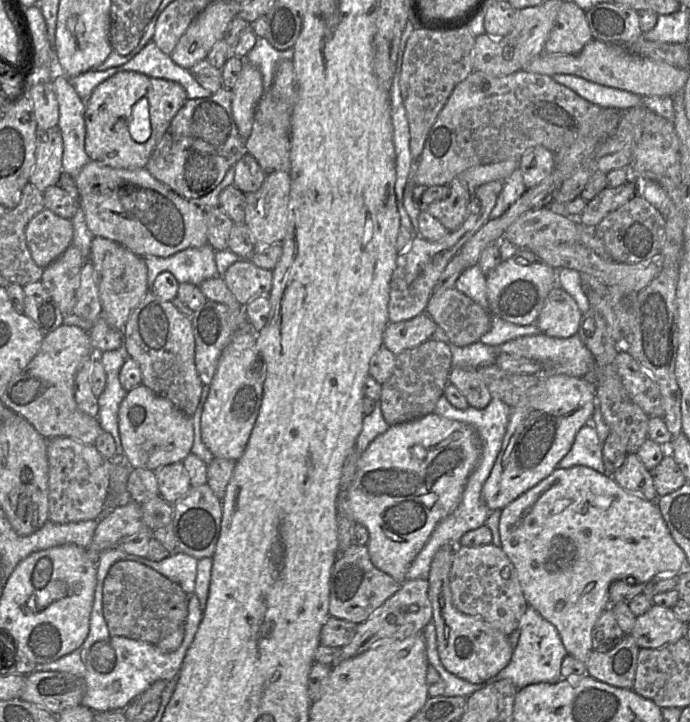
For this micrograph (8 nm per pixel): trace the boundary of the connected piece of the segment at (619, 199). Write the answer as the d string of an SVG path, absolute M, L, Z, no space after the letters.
M630 176L630 180L618 187L606 187L597 194L582 212L582 224L595 228L610 212L616 210L637 195L636 180Z

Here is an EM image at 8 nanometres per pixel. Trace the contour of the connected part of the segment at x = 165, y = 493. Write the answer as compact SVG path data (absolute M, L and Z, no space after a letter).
M182 462L166 465L153 472L156 475L160 496L172 505L191 488L188 473Z

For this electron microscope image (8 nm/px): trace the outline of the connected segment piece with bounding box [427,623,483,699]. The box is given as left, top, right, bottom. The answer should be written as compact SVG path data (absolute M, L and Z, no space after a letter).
M429 623L427 625L428 625L427 647L429 651L429 656L432 666L439 673L439 675L441 676L441 678L445 683L445 691L443 696L445 697L460 696L467 699L474 692L480 690L483 687L483 685L472 684L466 680L458 678L444 668L444 666L440 661L439 654L437 651L437 637L435 626L433 623Z

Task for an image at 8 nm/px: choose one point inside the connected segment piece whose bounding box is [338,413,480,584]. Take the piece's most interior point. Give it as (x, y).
(412, 476)

